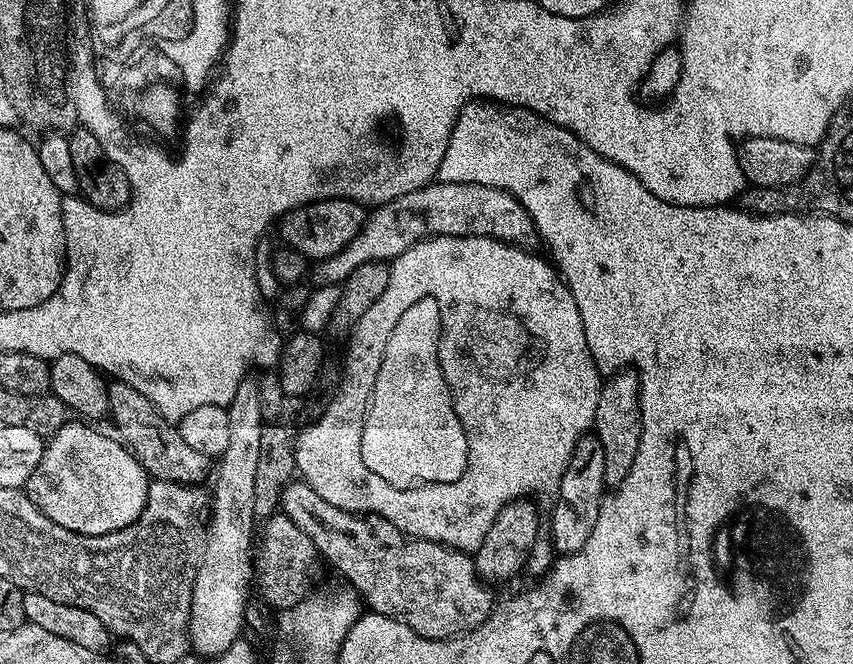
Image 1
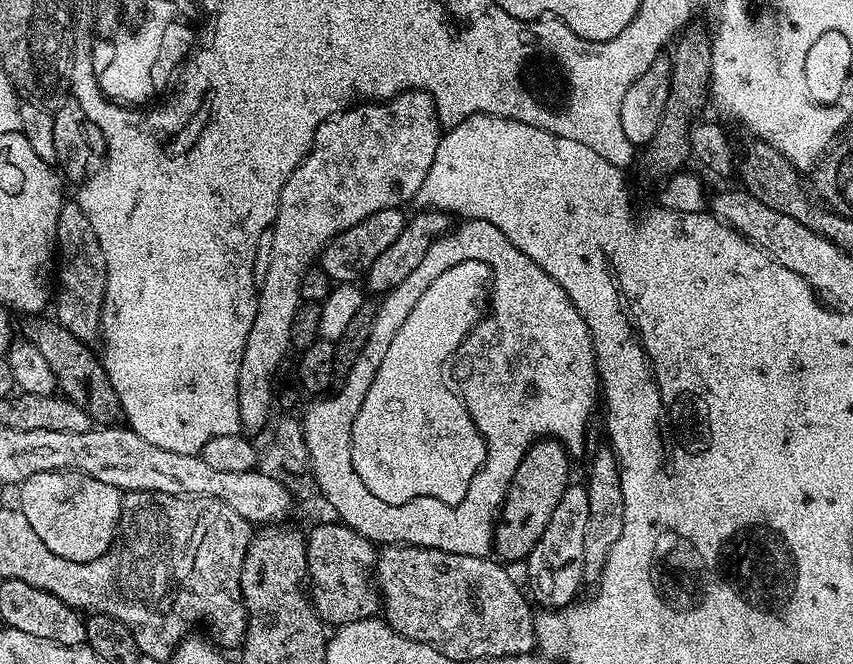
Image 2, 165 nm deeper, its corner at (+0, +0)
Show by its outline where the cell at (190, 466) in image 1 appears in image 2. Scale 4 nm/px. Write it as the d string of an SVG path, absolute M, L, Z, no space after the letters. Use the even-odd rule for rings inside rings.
M32 314L27 317L24 324L24 332L29 341L35 344L38 354L46 358L50 365L50 370L54 370L56 387L68 399L74 401L86 414L92 417L93 421L101 425L108 426L113 423L115 416L121 415L120 399L116 396L114 386L104 369L104 361L99 355L91 352L89 345L83 340L74 338L70 330L66 330L55 319L48 318L40 314Z

